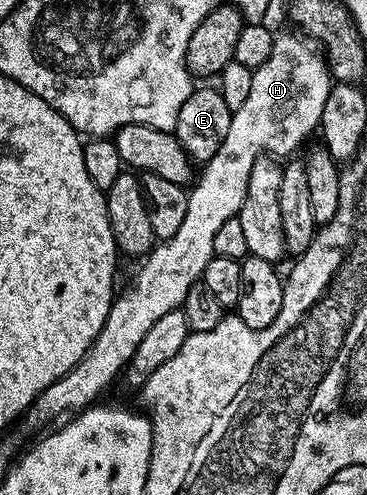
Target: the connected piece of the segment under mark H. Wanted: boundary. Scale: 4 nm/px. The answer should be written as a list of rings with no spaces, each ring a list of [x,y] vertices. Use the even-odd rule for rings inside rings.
[[[278,32],[267,63],[253,70],[247,100],[243,107],[233,110],[231,127],[227,127],[219,151],[204,162],[202,169],[205,170],[202,173],[200,170],[195,184],[188,190],[187,212],[179,231],[175,231],[171,239],[157,241],[144,258],[145,266],[134,275],[125,293],[114,296],[103,331],[95,335],[95,343],[91,343],[87,355],[83,355],[83,359],[63,375],[63,379],[51,383],[47,391],[33,400],[27,410],[31,424],[52,426],[88,409],[116,377],[118,380],[124,374],[125,366],[131,355],[135,355],[135,347],[143,335],[147,335],[147,331],[151,331],[153,324],[167,315],[167,311],[182,308],[187,291],[201,281],[207,263],[211,263],[215,255],[215,234],[227,219],[237,216],[243,207],[243,199],[247,199],[247,181],[251,179],[255,162],[266,155],[288,158],[293,155],[288,153],[295,152],[312,133],[314,136],[318,132],[331,74],[322,50],[312,40],[293,33]]]

